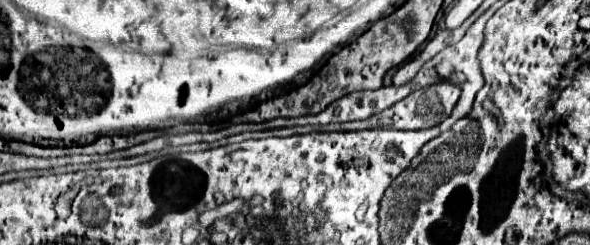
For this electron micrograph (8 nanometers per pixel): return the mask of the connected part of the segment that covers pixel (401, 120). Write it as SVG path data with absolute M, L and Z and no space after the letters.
M439 83L439 85L429 85L425 89L419 89L419 93L413 93L411 97L395 103L393 107L377 113L375 117L369 117L365 121L351 121L351 123L335 123L335 125L309 125L311 131L359 131L359 129L375 129L375 127L385 127L385 129L427 129L437 123L441 123L445 117L451 115L457 99L461 95L461 89L453 83Z

